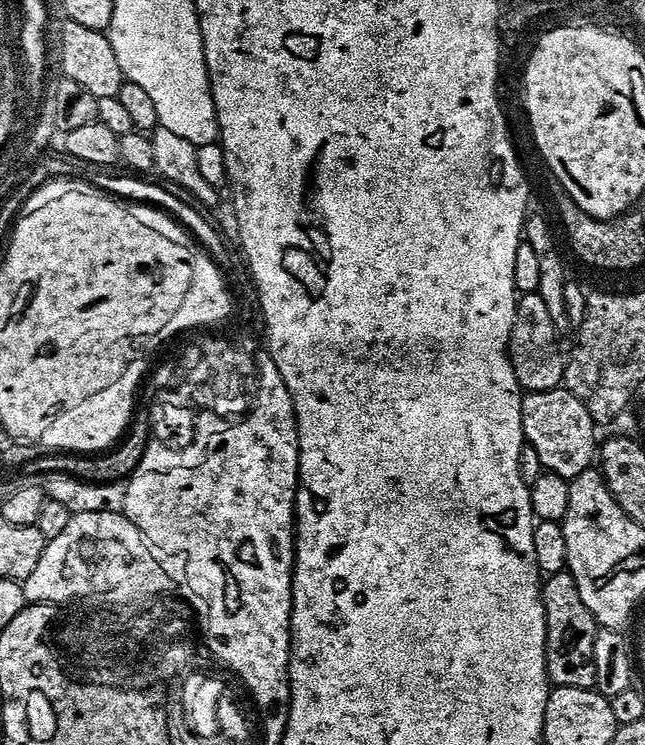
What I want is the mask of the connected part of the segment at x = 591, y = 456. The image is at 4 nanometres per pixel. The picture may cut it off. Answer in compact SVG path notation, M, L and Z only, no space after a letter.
M568 388L529 392L520 401L522 430L527 444L534 446L538 462L545 472L553 472L572 481L576 475L593 467L598 456L598 426L590 418L590 410Z

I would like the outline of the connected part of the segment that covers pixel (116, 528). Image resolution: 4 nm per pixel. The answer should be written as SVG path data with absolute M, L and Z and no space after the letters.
M123 511L72 514L70 522L66 522L66 526L62 526L58 534L47 537L42 558L38 558L38 566L34 566L30 578L26 578L22 583L27 603L65 606L73 602L103 602L108 606L144 604L147 600L162 595L167 588L173 587L169 569L161 564L159 555L148 543L142 530L138 530L138 526L134 526L134 522L130 522L130 518L125 516Z

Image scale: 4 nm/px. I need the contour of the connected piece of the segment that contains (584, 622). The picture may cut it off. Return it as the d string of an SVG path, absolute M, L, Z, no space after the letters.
M568 571L549 572L543 577L540 597L546 618L546 670L549 681L556 686L578 686L595 688L594 674L594 638L598 625L594 614L586 610L582 594L578 594L578 582Z

